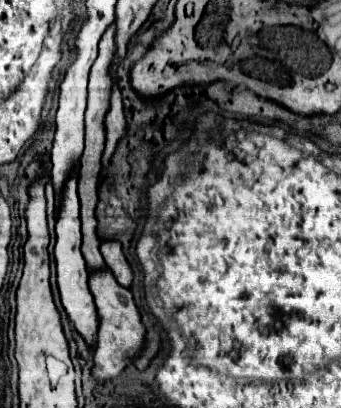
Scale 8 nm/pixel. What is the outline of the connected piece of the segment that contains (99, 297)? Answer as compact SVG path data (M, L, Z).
M110 268L94 270L90 272L88 278L90 292L94 296L94 304L98 310L98 340L96 340L96 352L94 352L94 366L92 366L92 376L98 382L106 382L122 372L126 366L126 358L134 356L142 342L144 342L144 326L140 322L138 308L134 304L134 298L128 288L122 288L118 280L114 278Z

